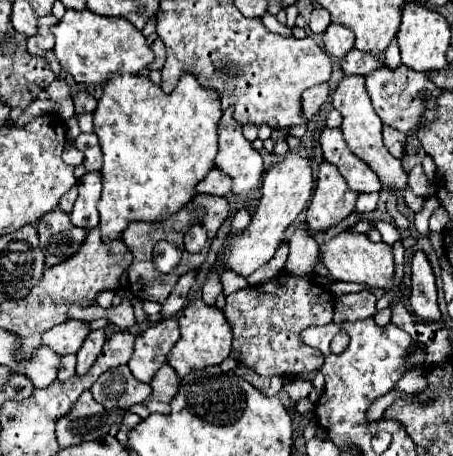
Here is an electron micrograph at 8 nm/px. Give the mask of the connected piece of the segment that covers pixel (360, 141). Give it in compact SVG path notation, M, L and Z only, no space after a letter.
M347 76L339 82L335 94L333 94L333 106L335 110L341 112L343 116L343 124L341 124L341 130L343 130L343 136L351 148L351 152L355 156L359 156L363 162L367 162L379 176L381 184L385 188L391 188L393 192L397 194L403 194L405 192L405 186L407 186L407 174L401 166L401 160L393 158L387 148L383 146L383 138L381 138L381 128L383 128L383 122L379 120L379 116L375 114L375 108L367 96L367 90L365 90L365 80L363 76Z

